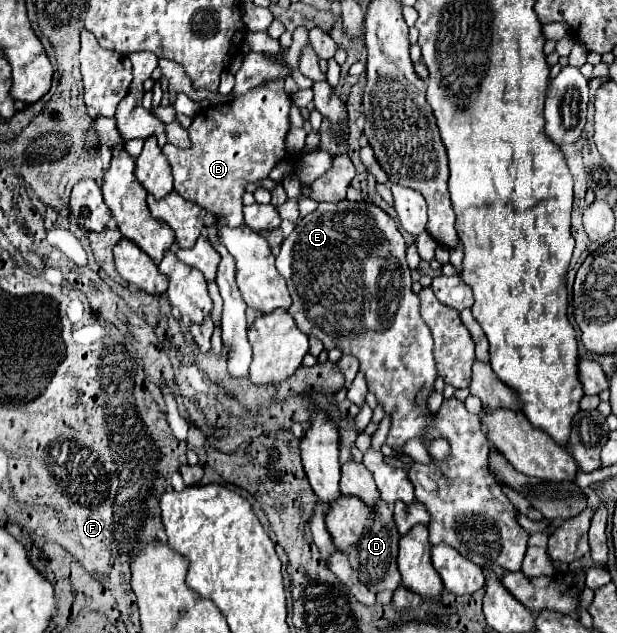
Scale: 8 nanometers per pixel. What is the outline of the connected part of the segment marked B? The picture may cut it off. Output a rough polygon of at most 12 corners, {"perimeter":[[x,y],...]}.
{"perimeter":[[263,82],[163,146],[175,190],[227,222],[289,158],[291,96]]}

